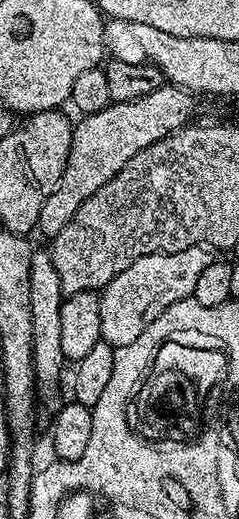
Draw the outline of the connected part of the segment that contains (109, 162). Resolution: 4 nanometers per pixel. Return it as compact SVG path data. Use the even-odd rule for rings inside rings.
M165 86L138 98L134 102L111 103L106 110L98 110L98 114L90 114L75 121L72 129L72 145L70 146L70 158L66 158L66 170L50 198L42 206L42 214L38 225L38 232L45 238L57 236L62 230L66 230L66 222L78 214L78 206L90 198L138 150L146 150L154 142L166 138L171 132L177 132L180 128L189 127L192 116L193 93L185 92L182 88Z

